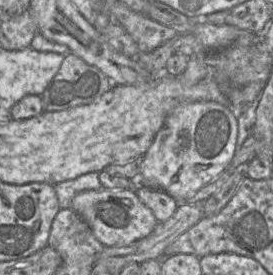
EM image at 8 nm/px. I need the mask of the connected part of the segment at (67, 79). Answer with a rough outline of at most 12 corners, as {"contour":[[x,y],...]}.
{"contour":[[65,55],[40,95],[44,111],[92,103],[113,85]]}

